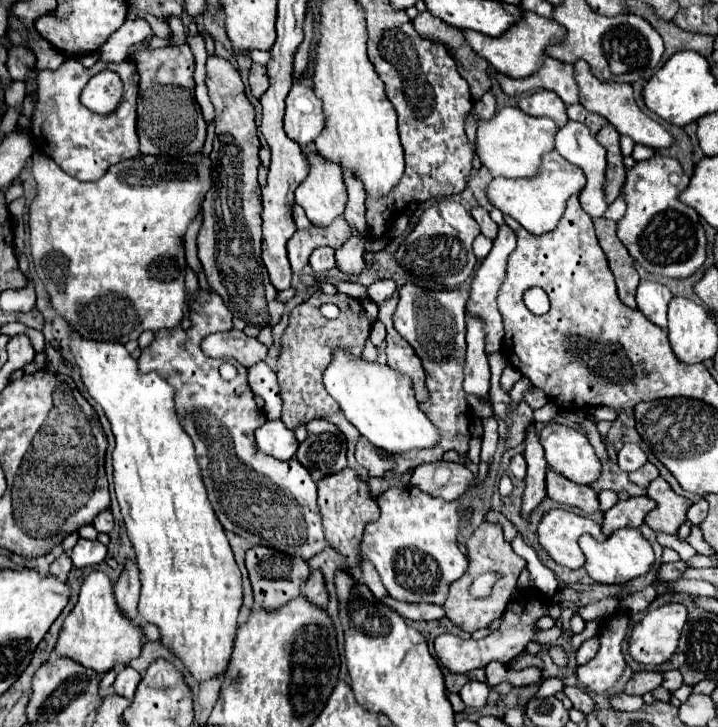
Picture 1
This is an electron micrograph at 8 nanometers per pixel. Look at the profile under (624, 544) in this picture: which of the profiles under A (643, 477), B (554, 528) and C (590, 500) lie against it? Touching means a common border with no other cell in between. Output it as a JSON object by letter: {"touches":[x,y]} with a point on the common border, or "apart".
{"A":"apart","B":{"touches":[581,548]},"C":"apart"}

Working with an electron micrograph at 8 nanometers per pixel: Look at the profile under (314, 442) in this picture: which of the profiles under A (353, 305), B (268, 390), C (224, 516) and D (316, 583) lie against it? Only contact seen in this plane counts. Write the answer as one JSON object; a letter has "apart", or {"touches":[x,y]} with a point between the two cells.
{"A":{"touches":[319,418]},"B":"apart","C":{"touches":[306,468]},"D":"apart"}

